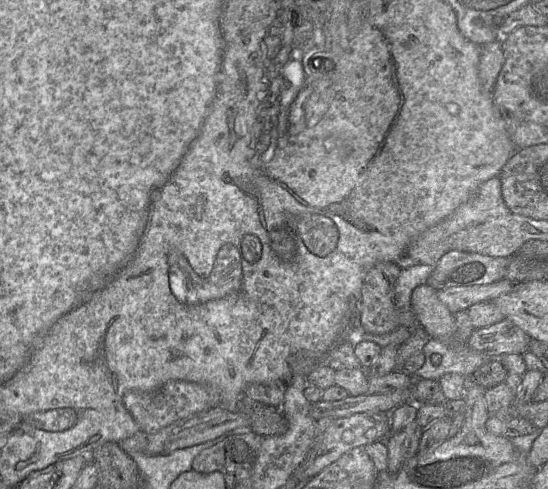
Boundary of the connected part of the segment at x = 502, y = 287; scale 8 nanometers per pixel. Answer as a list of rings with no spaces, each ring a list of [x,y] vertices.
[[[504,278],[489,285],[457,286],[437,290],[439,300],[456,314],[467,310],[470,306],[480,302],[492,302],[502,294],[509,292],[513,287]]]

